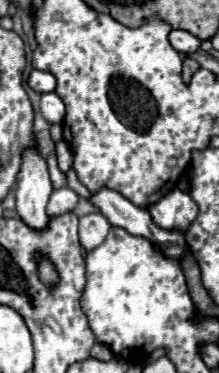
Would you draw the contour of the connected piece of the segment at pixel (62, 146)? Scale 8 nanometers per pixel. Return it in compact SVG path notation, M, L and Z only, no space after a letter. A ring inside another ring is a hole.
M64 140L56 142L56 156L58 156L58 168L60 172L68 172L72 168L72 152Z

